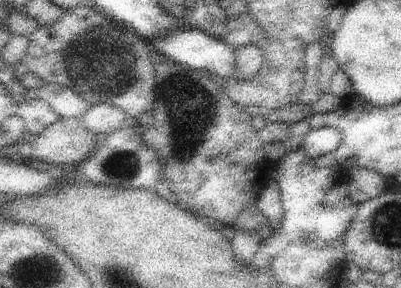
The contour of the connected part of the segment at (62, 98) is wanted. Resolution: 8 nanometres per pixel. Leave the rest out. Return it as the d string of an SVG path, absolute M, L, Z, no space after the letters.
M44 83L33 92L33 95L48 102L60 117L83 117L92 108L92 104L86 102L74 90L58 83Z

